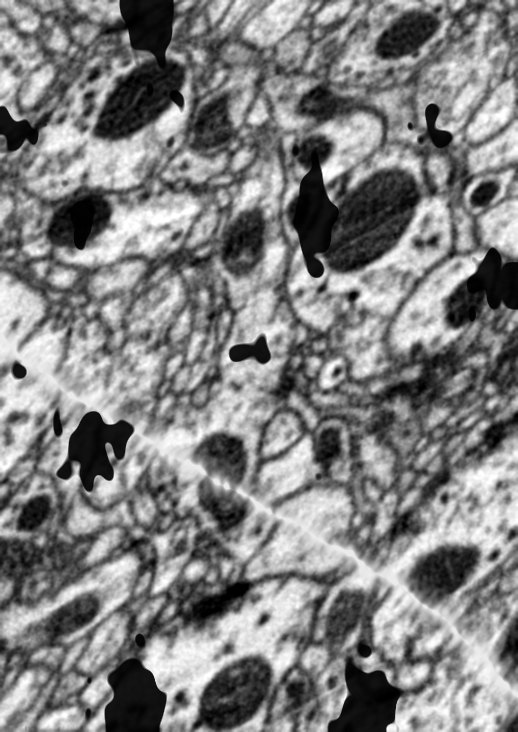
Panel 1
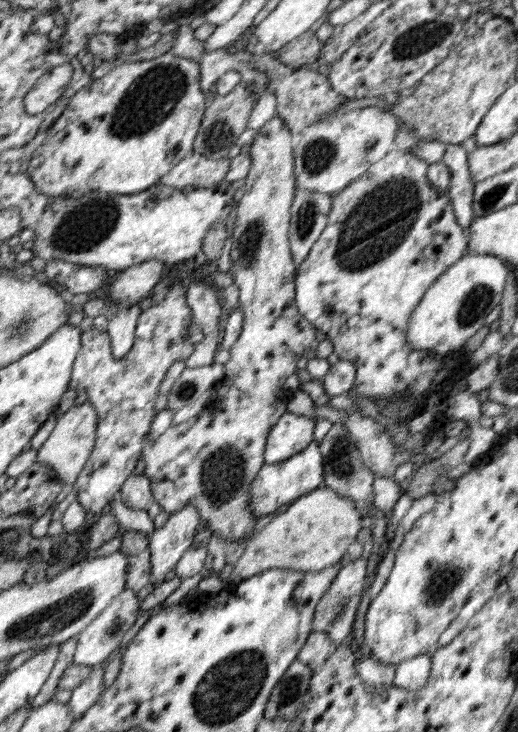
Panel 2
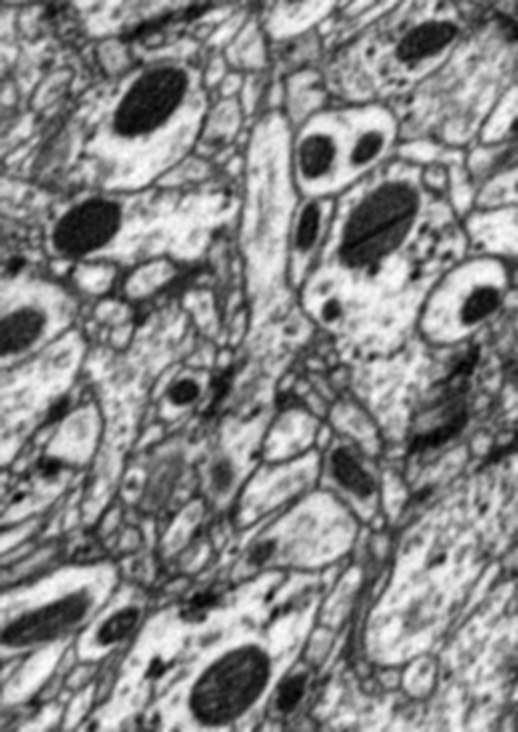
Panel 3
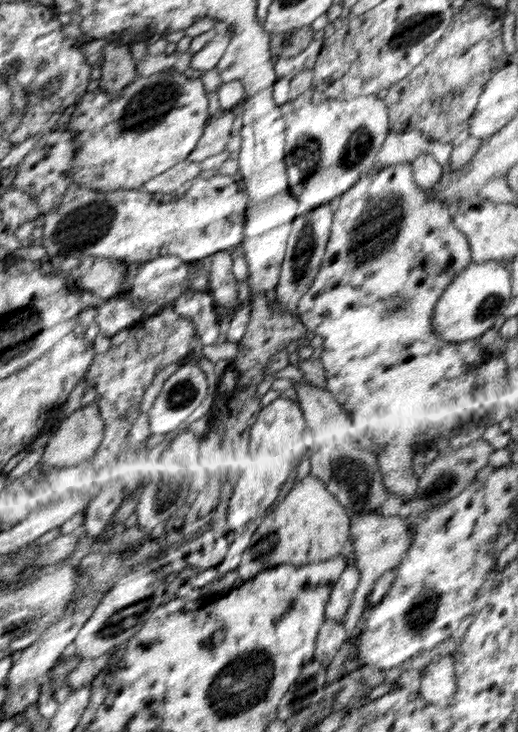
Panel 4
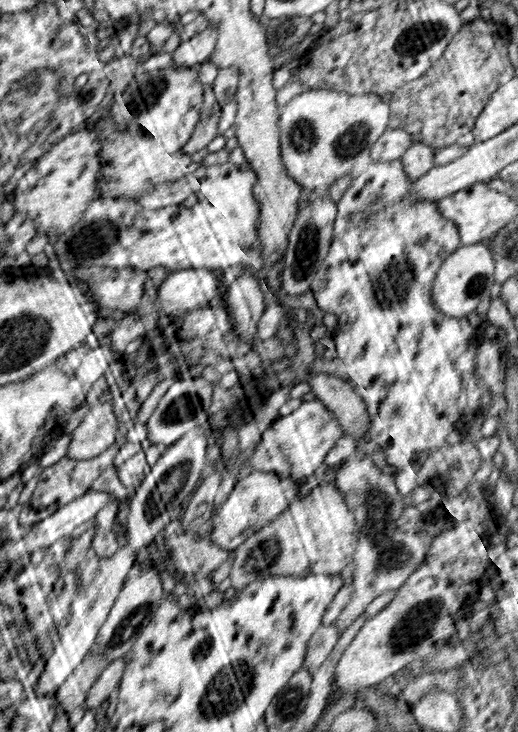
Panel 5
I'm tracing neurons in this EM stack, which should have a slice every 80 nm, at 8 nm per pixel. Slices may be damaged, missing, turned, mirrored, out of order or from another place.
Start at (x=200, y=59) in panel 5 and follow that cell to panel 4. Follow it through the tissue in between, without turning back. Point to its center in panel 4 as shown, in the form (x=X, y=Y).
(x=210, y=57)

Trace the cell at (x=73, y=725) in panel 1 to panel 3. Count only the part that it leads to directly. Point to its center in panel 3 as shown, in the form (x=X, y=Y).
(x=49, y=716)

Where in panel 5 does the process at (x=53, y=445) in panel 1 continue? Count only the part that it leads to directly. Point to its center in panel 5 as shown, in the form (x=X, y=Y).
(x=99, y=430)

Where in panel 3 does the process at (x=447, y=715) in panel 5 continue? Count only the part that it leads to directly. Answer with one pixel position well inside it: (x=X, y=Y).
(x=418, y=678)

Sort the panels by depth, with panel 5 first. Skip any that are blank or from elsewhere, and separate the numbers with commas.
5, 4, 3, 2, 1

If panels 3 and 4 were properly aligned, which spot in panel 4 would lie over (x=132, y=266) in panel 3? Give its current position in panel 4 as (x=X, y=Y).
(x=128, y=266)

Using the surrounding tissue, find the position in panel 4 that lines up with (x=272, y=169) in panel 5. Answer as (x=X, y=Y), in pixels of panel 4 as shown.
(x=272, y=182)

